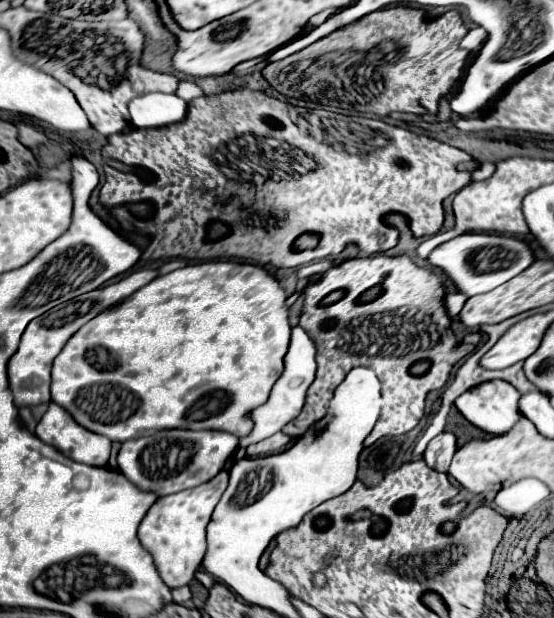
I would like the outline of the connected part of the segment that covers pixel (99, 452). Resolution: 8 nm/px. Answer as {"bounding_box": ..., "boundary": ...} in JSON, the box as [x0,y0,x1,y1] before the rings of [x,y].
{"bounding_box":[35,403,111,467],"boundary":[[[49,403],[47,413],[35,427],[35,435],[77,463],[103,467],[109,461],[111,441],[103,435],[83,429],[57,403]]]}

